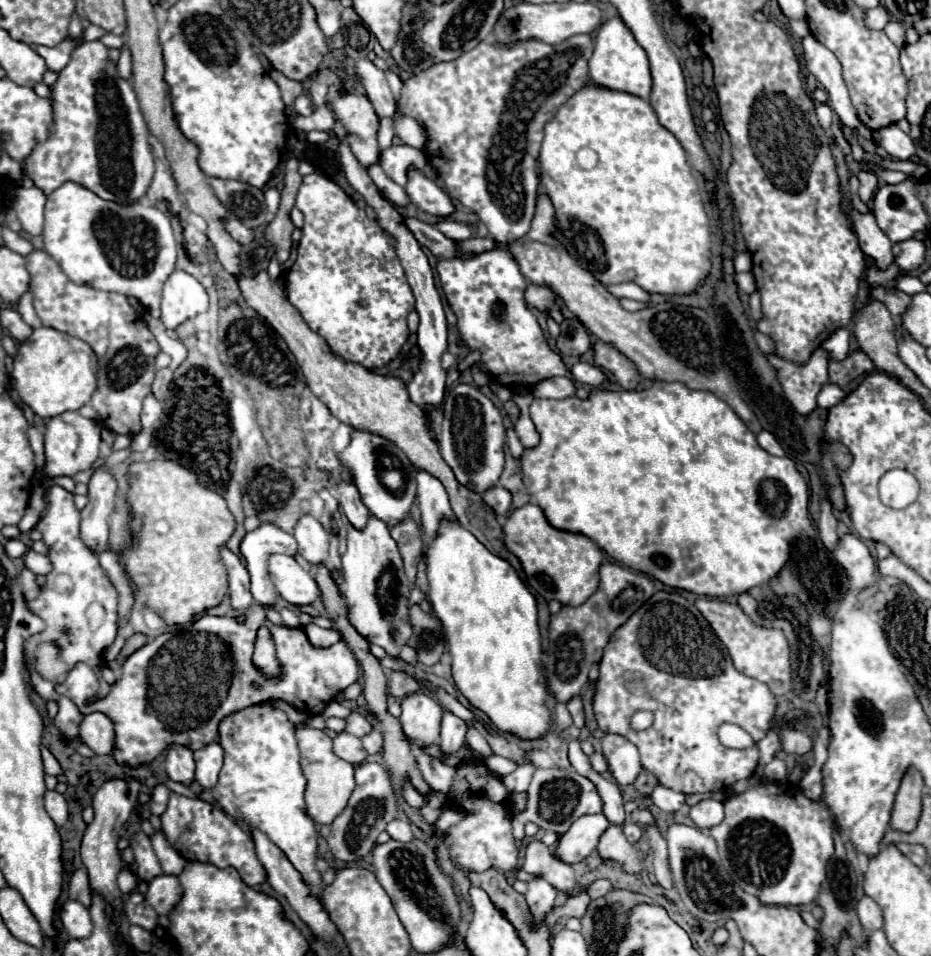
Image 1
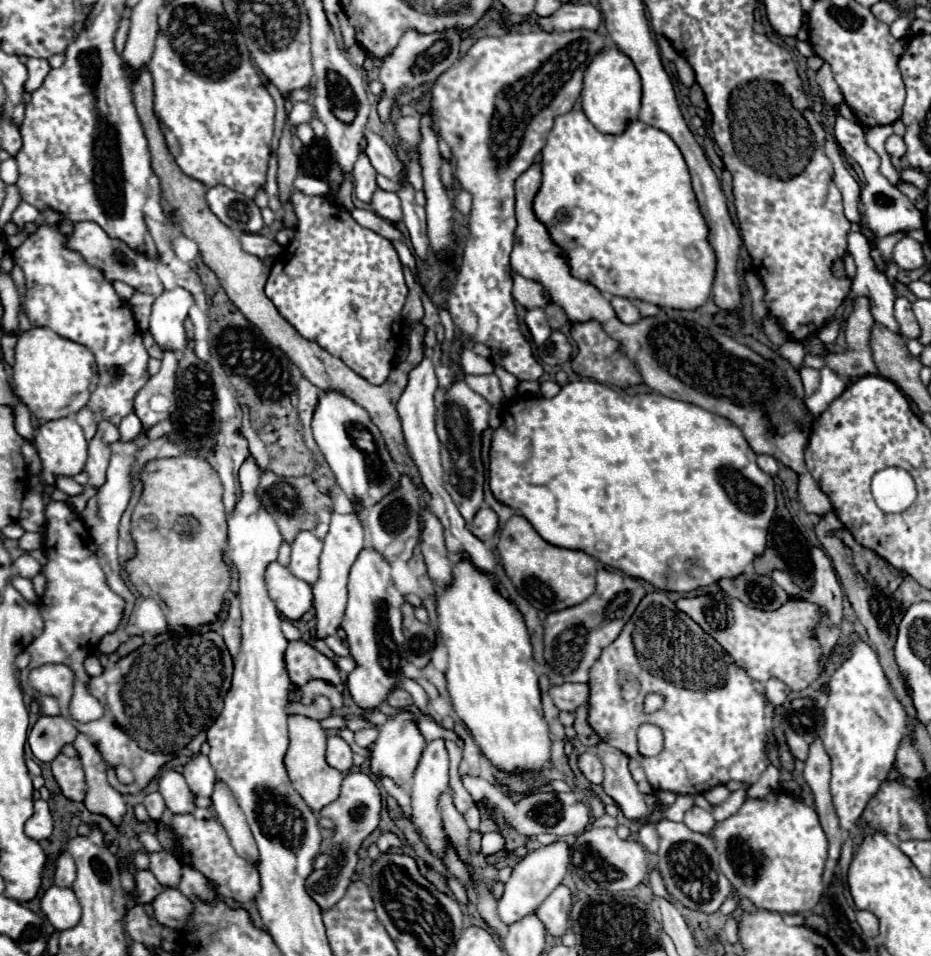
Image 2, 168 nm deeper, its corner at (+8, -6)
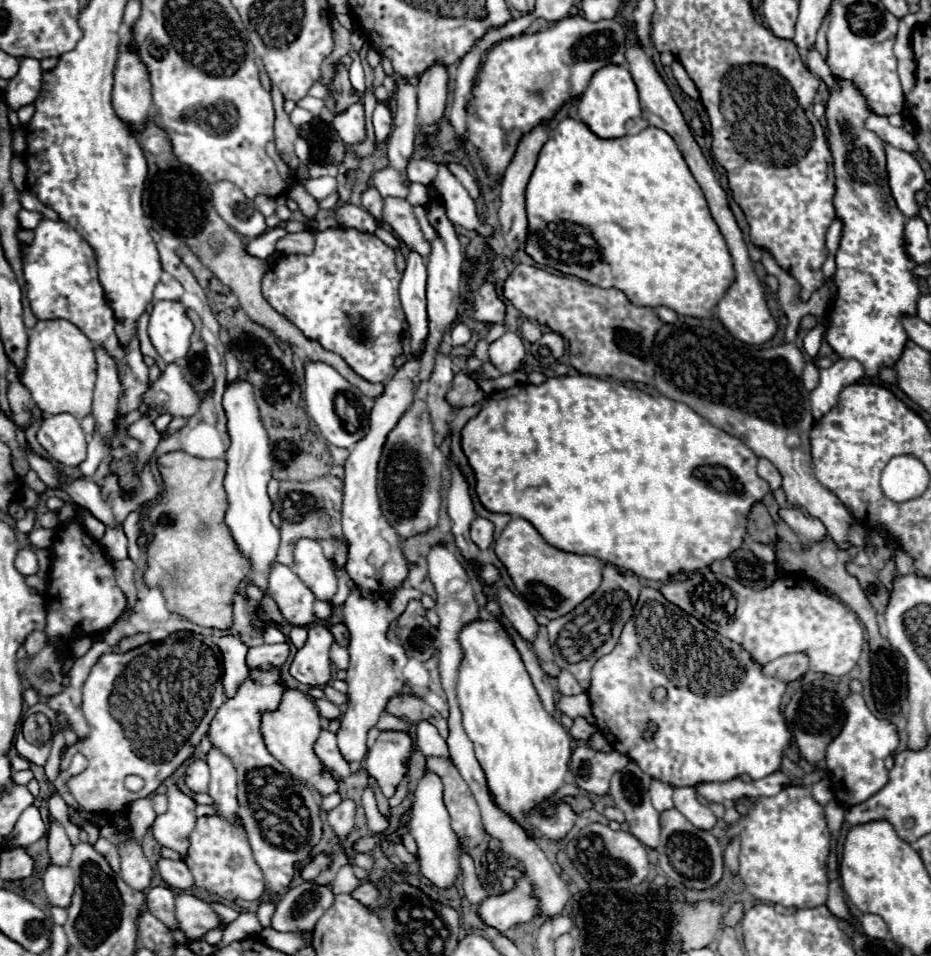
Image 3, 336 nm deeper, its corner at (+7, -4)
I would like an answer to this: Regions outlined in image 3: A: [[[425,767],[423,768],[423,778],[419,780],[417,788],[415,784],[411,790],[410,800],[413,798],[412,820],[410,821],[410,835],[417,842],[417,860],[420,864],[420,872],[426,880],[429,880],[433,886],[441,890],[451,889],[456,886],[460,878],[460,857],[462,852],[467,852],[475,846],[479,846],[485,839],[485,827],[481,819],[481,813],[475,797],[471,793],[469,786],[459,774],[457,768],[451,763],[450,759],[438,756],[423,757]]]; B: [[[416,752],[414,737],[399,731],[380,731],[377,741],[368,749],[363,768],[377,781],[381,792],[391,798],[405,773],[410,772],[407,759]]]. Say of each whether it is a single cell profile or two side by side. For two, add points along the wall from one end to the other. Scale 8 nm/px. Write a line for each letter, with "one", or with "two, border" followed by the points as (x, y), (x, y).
A: two, border (423, 770), (430, 770), (441, 782), (444, 808), (462, 851)
B: one

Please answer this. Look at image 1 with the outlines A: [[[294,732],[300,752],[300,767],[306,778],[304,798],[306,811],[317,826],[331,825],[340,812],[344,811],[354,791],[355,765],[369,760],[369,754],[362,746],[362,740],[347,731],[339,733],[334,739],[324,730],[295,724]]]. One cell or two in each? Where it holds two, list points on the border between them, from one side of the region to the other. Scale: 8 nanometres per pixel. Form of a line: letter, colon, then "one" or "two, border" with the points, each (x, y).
A: two, border (333, 739), (332, 750), (342, 759), (354, 765)

